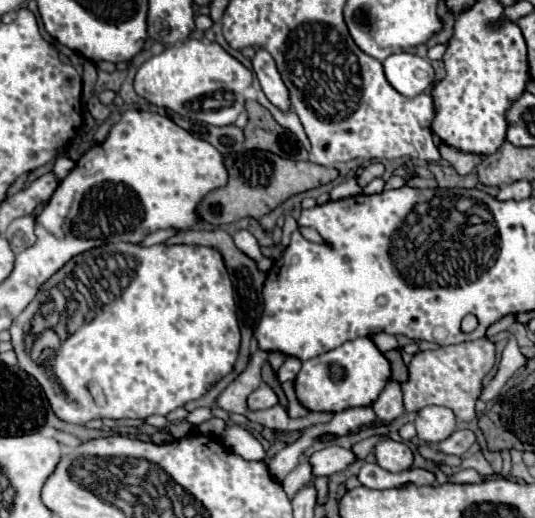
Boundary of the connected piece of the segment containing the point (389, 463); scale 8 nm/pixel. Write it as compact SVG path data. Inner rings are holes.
M385 438L375 446L375 458L377 464L389 472L401 472L411 468L413 464L413 452L403 442L395 442L391 438Z

